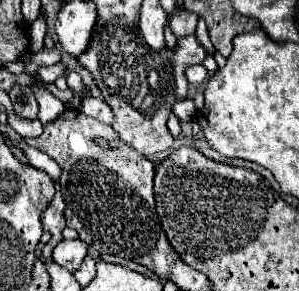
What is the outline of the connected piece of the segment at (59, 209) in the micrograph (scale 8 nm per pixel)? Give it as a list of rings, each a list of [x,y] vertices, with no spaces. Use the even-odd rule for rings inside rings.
[[[56,182],[56,190],[58,190],[58,192],[54,194],[50,206],[48,206],[46,212],[42,214],[42,226],[44,226],[44,230],[48,230],[48,232],[52,234],[50,242],[48,242],[48,244],[44,246],[44,250],[42,250],[42,257],[45,260],[52,258],[52,250],[54,250],[54,246],[62,240],[62,228],[66,226],[66,224],[64,224],[64,198],[62,198],[60,184],[58,184],[58,182]]]

